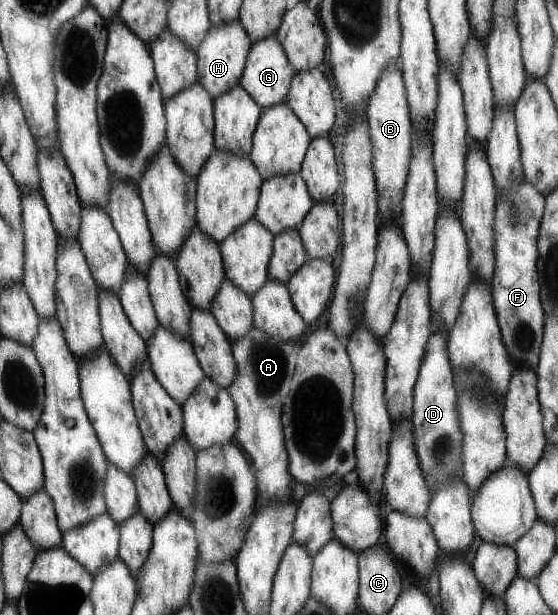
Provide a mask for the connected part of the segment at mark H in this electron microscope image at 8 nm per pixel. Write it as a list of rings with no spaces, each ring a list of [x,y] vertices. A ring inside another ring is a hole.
[[[239,19],[209,28],[207,36],[199,42],[199,48],[194,53],[197,58],[197,79],[205,92],[211,96],[211,100],[215,100],[219,94],[231,90],[233,86],[239,85],[239,78],[243,74],[243,66],[245,66],[245,59],[251,45],[252,42],[249,40],[247,32],[243,30]]]

